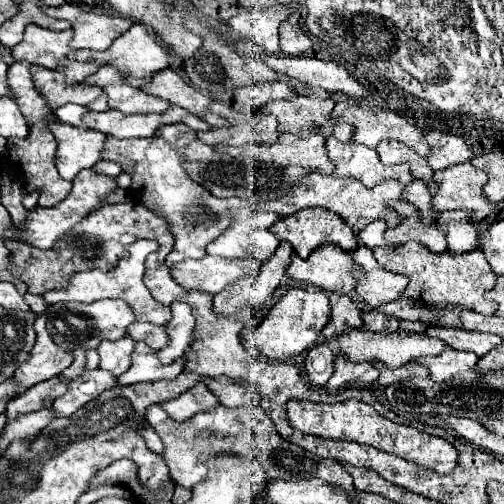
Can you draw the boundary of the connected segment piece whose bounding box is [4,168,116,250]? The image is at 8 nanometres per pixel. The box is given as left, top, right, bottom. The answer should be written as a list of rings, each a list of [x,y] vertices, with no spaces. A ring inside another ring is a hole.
[[[80,170],[72,182],[72,190],[70,194],[56,206],[50,206],[50,208],[42,208],[42,206],[36,206],[32,210],[28,210],[28,216],[26,216],[26,222],[22,224],[22,228],[8,228],[4,232],[4,238],[8,240],[18,240],[18,242],[26,242],[30,246],[36,246],[36,248],[52,248],[54,242],[58,240],[58,236],[66,234],[72,230],[74,224],[78,224],[84,216],[88,216],[92,210],[100,208],[102,206],[102,198],[108,196],[112,190],[116,188],[116,182],[108,176],[102,176],[102,174],[94,174],[88,170]]]

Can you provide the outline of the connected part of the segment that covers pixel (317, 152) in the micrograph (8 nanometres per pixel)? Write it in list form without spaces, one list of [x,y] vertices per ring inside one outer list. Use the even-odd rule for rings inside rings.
[[[312,132],[308,138],[280,134],[274,144],[254,144],[254,160],[278,166],[302,166],[306,170],[332,174],[332,162],[324,152],[324,136]]]

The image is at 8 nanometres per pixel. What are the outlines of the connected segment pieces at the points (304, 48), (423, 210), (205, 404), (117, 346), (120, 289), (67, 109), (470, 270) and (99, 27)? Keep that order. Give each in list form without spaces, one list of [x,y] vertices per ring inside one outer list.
[[[294,10],[280,26],[280,50],[288,56],[300,56],[312,50],[312,42],[300,26],[300,12]]]
[[[414,180],[412,184],[404,186],[404,190],[402,190],[402,200],[412,204],[414,208],[418,208],[422,222],[432,222],[434,220],[434,212],[430,208],[430,198],[432,196],[430,196],[426,184],[420,184],[420,180]]]
[[[196,382],[190,390],[186,390],[174,400],[162,402],[160,406],[172,420],[186,420],[198,412],[218,406],[218,400],[202,382]]]
[[[120,338],[116,342],[110,340],[102,340],[98,346],[98,354],[100,354],[100,364],[98,368],[112,372],[114,376],[120,376],[122,372],[126,372],[130,368],[130,354],[134,348],[134,340],[132,338]]]
[[[138,240],[134,244],[130,244],[126,248],[126,252],[130,254],[128,258],[120,260],[118,266],[114,270],[108,272],[100,272],[100,270],[86,270],[86,272],[76,272],[68,286],[64,288],[56,288],[56,290],[48,290],[42,294],[42,298],[46,300],[46,304],[56,304],[56,302],[96,302],[102,298],[120,298],[124,302],[128,302],[128,306],[134,310],[136,314],[136,322],[150,322],[150,324],[158,324],[164,326],[168,324],[168,320],[172,318],[172,312],[168,306],[152,300],[146,284],[142,282],[144,278],[144,260],[148,254],[156,252],[158,244],[150,242],[150,240]]]
[[[66,104],[66,106],[62,106],[62,108],[56,110],[56,116],[58,116],[62,122],[68,122],[68,124],[72,124],[72,126],[84,128],[84,124],[82,124],[82,114],[84,114],[84,112],[88,112],[88,108],[80,108],[80,106],[76,106],[76,104]]]
[[[376,220],[376,222],[368,224],[358,234],[358,242],[368,246],[374,252],[374,258],[380,264],[380,268],[402,274],[410,280],[408,286],[404,288],[402,296],[412,298],[412,300],[416,300],[424,306],[430,306],[430,308],[464,306],[464,308],[474,310],[478,314],[486,314],[486,316],[494,314],[496,304],[484,300],[484,292],[494,288],[496,274],[492,272],[490,264],[486,262],[486,258],[480,250],[472,250],[472,252],[466,252],[466,254],[450,254],[450,252],[436,254],[436,252],[430,252],[428,248],[424,248],[418,242],[406,242],[406,244],[400,244],[396,248],[388,248],[384,244],[385,232],[386,222]]]
[[[74,4],[62,6],[44,6],[42,12],[52,18],[68,20],[72,24],[72,48],[90,48],[90,50],[106,50],[118,36],[122,36],[134,22],[116,16],[94,14],[92,10],[82,10]]]

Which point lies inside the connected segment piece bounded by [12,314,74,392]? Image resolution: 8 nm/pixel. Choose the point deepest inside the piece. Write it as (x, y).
(45, 360)

